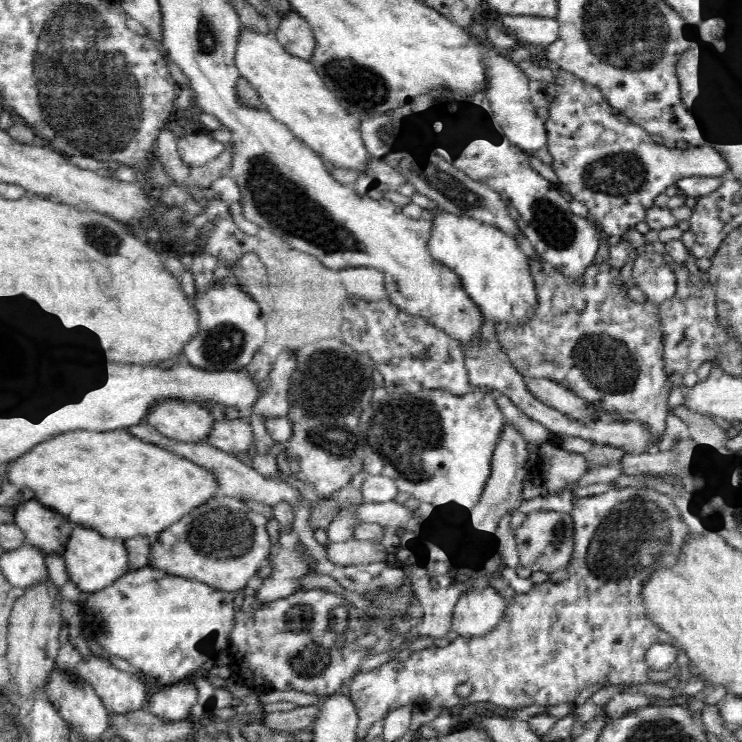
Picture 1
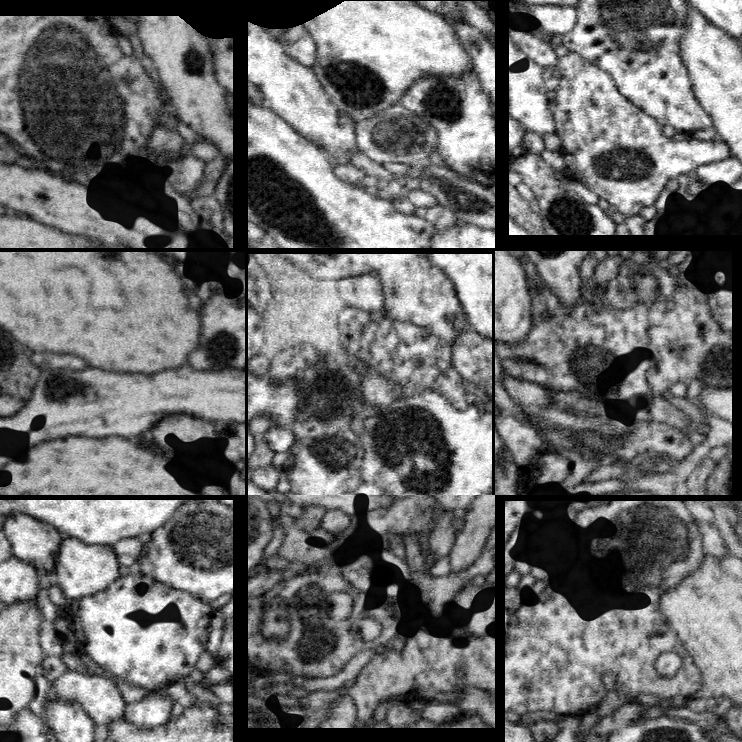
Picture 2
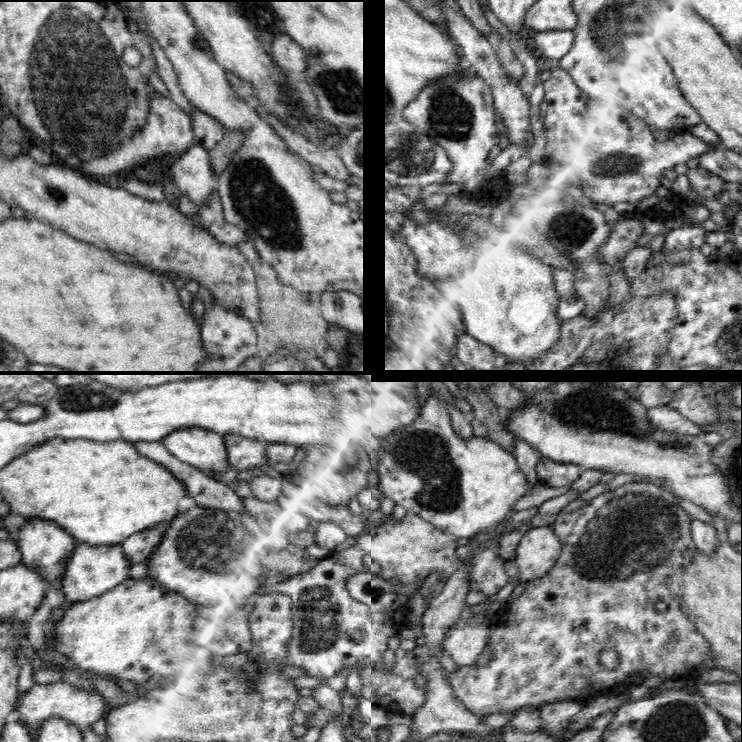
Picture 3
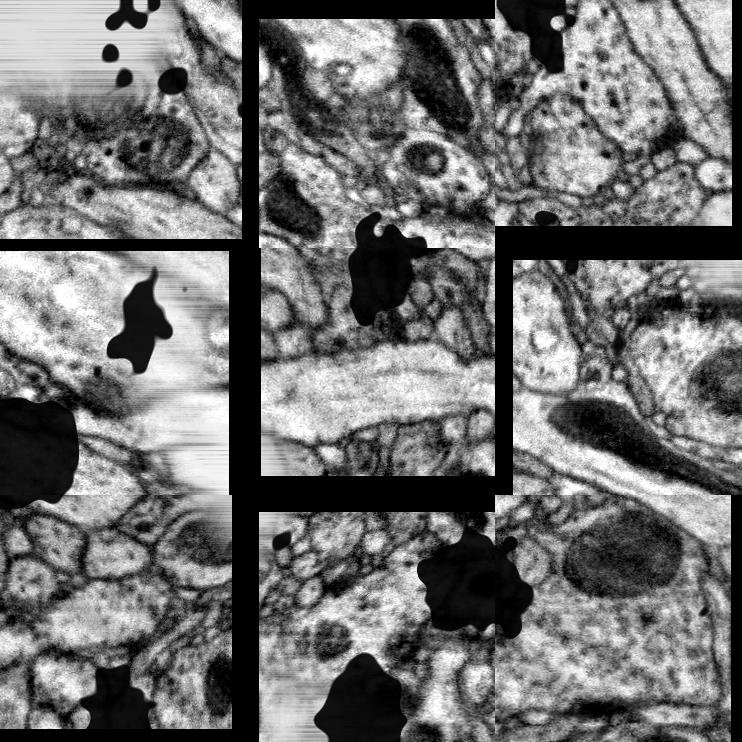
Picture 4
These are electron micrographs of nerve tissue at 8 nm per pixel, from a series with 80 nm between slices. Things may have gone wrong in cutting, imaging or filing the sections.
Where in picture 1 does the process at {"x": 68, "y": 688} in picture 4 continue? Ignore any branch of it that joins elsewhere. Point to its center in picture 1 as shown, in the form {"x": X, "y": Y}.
{"x": 121, "y": 693}

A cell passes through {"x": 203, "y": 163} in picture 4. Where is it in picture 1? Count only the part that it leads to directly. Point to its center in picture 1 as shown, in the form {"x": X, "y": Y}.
{"x": 197, "y": 150}

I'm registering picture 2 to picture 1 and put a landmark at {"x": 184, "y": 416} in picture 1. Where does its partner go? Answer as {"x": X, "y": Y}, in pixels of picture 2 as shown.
{"x": 181, "y": 420}

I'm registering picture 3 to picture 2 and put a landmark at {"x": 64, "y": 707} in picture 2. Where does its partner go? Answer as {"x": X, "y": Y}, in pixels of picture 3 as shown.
{"x": 49, "y": 711}

